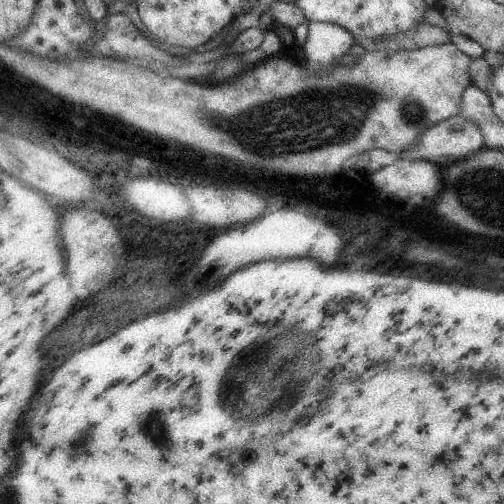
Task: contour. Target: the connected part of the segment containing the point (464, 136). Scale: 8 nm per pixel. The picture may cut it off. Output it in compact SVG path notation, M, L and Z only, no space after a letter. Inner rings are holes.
M456 115L420 134L418 142L410 146L408 152L414 151L427 160L437 161L441 156L456 160L468 157L483 147L482 130Z

